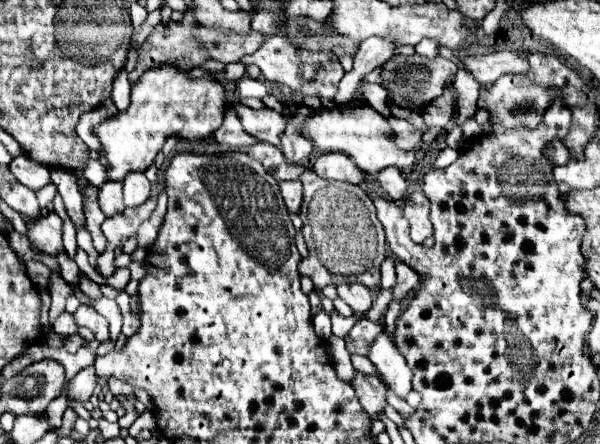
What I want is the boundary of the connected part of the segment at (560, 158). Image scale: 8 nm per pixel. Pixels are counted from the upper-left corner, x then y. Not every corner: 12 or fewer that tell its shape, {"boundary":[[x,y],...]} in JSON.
{"boundary":[[561,140],[545,144],[541,152],[553,166],[567,164],[571,154]]}

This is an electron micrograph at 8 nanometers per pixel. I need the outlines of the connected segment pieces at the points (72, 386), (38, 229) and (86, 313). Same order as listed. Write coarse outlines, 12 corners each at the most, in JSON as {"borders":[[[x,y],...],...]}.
{"borders":[[[95,368],[81,370],[69,382],[69,396],[87,402],[97,384]],[[61,218],[27,220],[27,238],[45,254],[63,250]],[[91,306],[75,310],[75,324],[99,342],[109,340],[107,320]]]}

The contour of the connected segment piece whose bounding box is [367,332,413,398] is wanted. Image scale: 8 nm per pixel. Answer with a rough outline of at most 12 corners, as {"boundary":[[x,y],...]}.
{"boundary":[[379,334],[367,358],[405,398],[413,372],[393,340]]}

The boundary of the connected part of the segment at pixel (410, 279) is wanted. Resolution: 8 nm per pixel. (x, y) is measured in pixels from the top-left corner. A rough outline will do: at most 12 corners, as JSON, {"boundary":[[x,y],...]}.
{"boundary":[[395,264],[393,298],[401,300],[419,284],[415,270]]}

